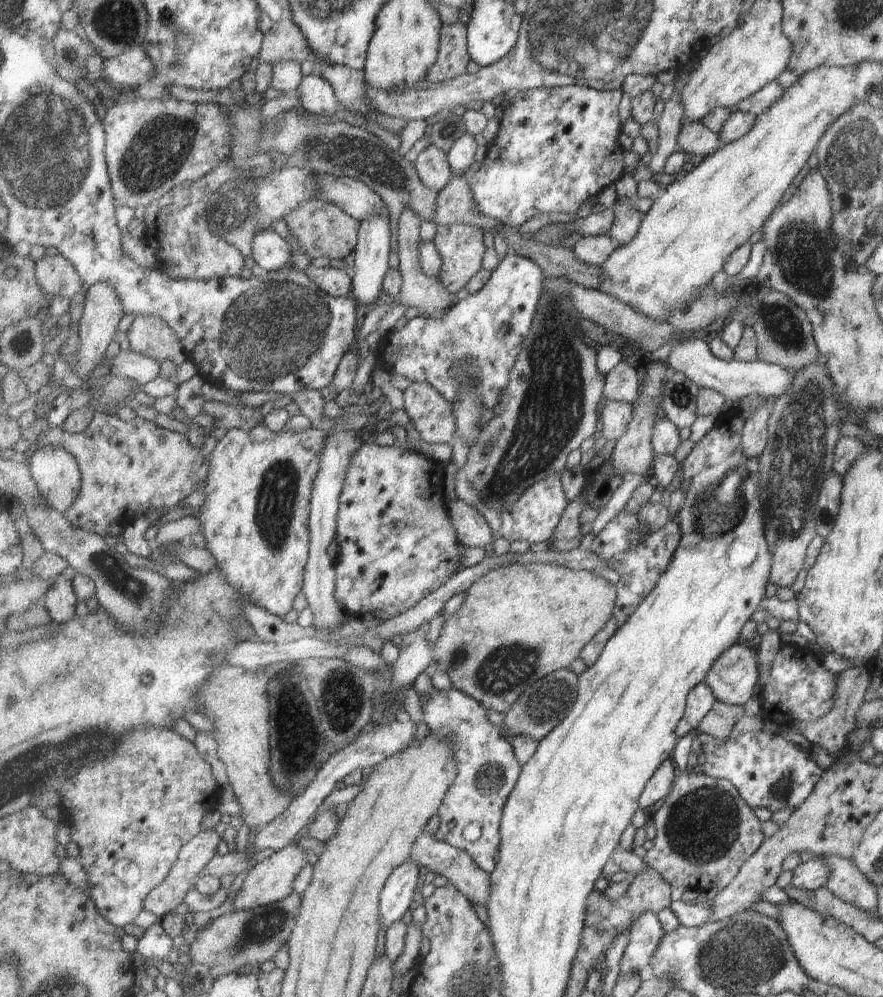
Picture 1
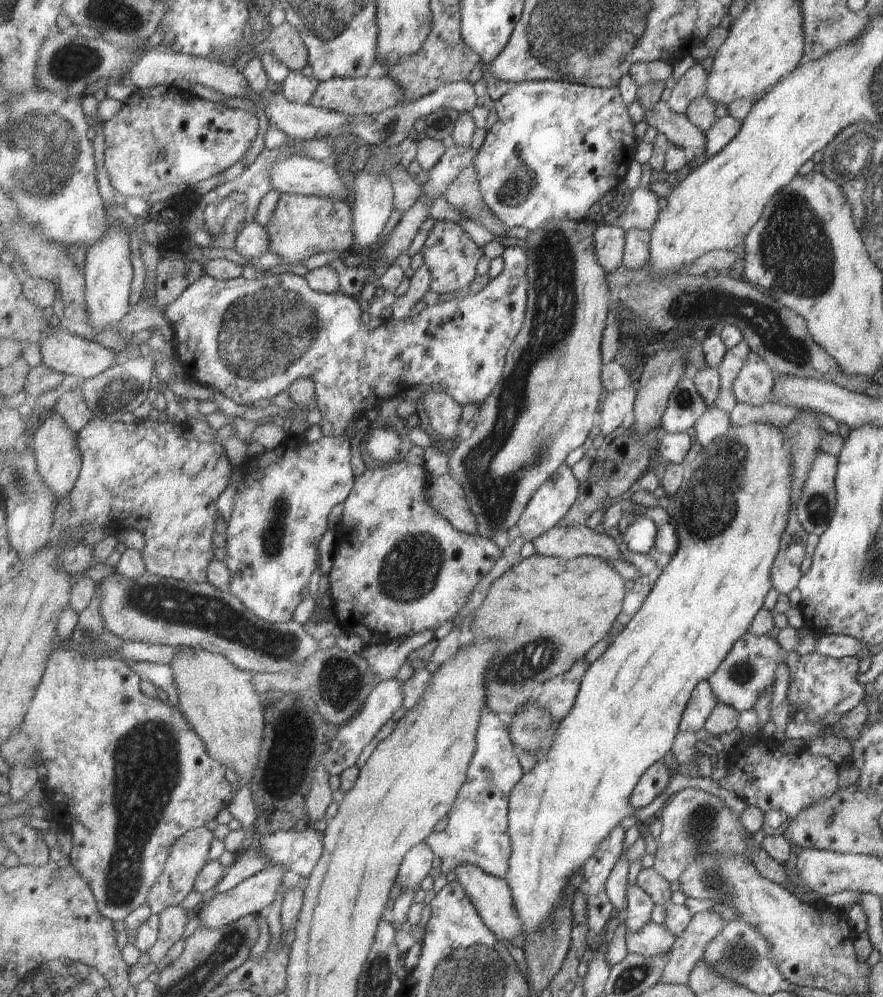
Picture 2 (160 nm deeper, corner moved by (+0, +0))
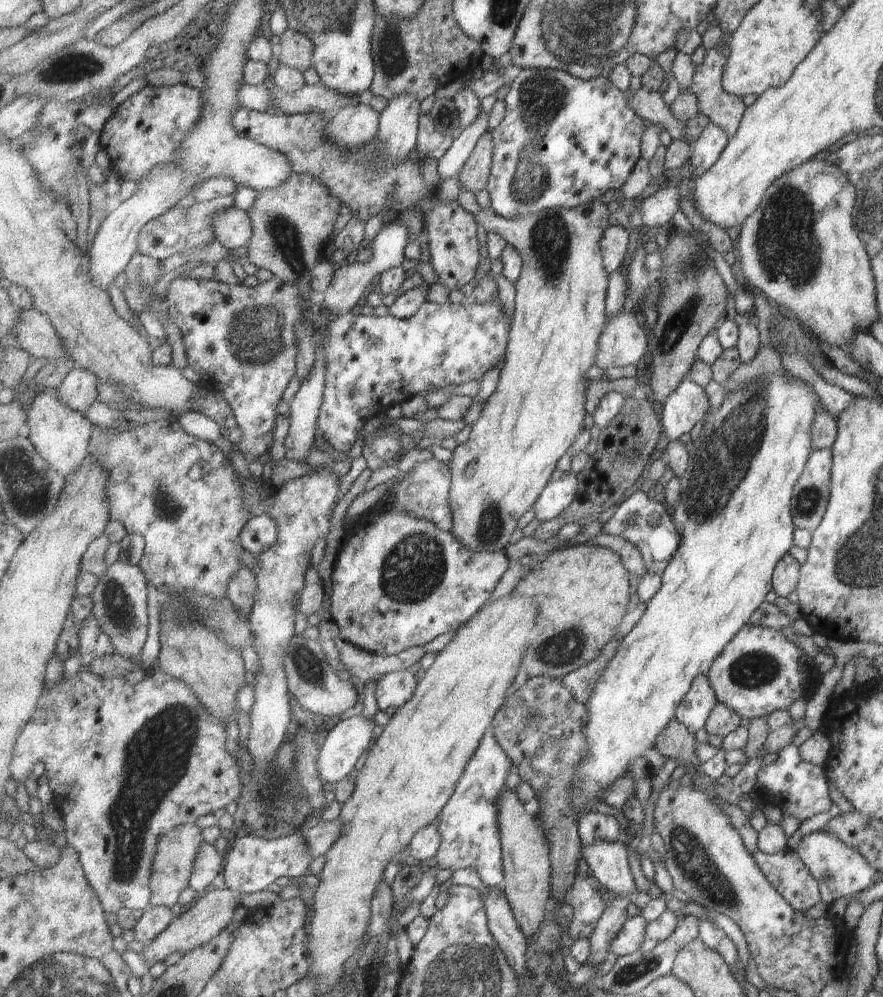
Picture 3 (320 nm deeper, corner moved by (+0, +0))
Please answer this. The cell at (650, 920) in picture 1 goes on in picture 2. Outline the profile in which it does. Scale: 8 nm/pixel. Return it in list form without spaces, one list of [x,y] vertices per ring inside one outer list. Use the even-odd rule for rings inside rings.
[[[637,883],[627,886],[626,896],[628,898],[626,932],[641,932],[643,926],[651,922],[655,904],[651,896]]]

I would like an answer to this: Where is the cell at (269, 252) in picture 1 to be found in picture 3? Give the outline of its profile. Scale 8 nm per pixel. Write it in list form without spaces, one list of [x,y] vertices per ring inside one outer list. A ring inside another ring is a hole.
[[[229,207],[214,214],[212,232],[226,249],[243,248],[250,244],[253,225],[249,212]]]

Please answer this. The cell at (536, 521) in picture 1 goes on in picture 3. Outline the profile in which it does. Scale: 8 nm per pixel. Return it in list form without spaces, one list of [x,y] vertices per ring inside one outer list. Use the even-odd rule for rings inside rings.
[[[573,470],[555,471],[550,483],[542,490],[534,504],[534,514],[539,524],[553,520],[563,514],[577,498],[579,479]]]

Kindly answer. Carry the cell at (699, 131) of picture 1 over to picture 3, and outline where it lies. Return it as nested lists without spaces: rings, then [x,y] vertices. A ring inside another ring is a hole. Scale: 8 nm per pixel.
[[[640,88],[634,93],[625,92],[631,108],[640,117],[663,126],[670,134],[672,140],[685,139],[685,124],[679,120],[671,110],[670,105],[665,104],[659,91],[650,91]]]

